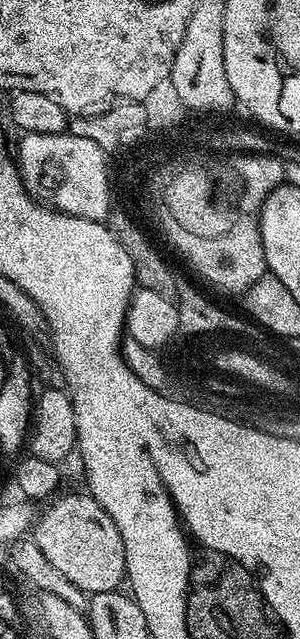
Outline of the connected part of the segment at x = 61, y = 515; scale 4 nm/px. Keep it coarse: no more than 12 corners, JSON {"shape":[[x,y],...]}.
{"shape":[[89,493],[55,497],[32,539],[85,595],[118,590],[124,540]]}

